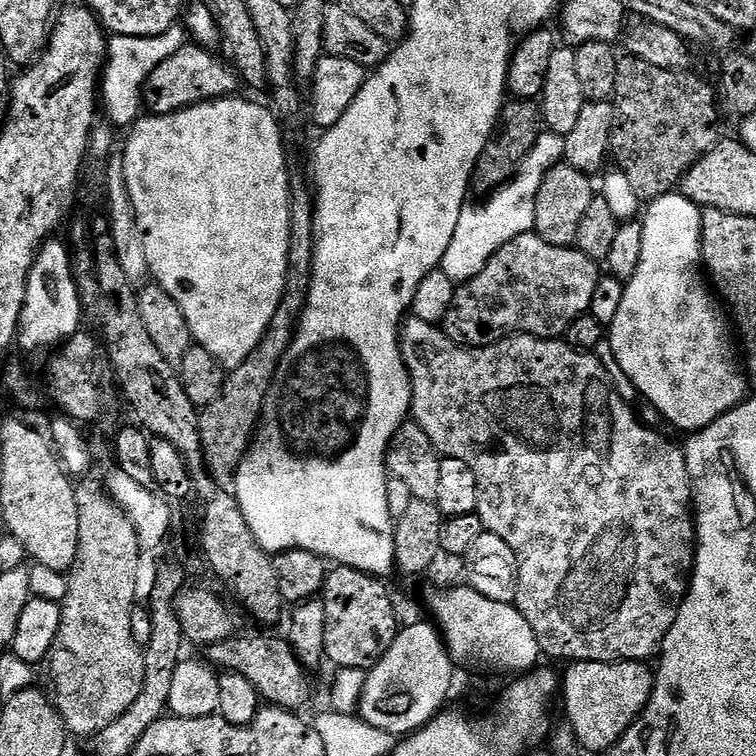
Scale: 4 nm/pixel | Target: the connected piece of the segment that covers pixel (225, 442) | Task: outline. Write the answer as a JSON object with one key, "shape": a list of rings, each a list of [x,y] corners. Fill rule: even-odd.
{"shape":[[[241,364],[227,373],[230,382],[224,382],[226,390],[221,390],[218,398],[214,398],[214,406],[207,404],[199,413],[201,442],[206,442],[203,449],[210,450],[210,460],[204,460],[204,467],[212,480],[231,481],[235,477],[236,470],[244,460],[249,444],[252,443],[256,426],[260,422],[260,411],[272,385],[270,378],[266,378],[264,382],[256,380],[256,384],[238,382],[238,370],[242,370]]]}

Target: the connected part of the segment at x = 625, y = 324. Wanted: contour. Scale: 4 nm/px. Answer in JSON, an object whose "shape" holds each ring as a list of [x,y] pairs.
{"shape":[[[673,190],[651,201],[643,209],[643,218],[644,224],[639,225],[638,259],[627,277],[628,285],[624,293],[619,293],[616,313],[606,328],[606,344],[612,347],[612,356],[617,366],[624,371],[625,378],[645,398],[674,427],[696,434],[709,428],[719,416],[726,415],[745,399],[745,381],[742,376],[740,381],[731,358],[724,356],[724,320],[720,317],[722,308],[702,275],[701,209],[693,200],[687,200],[679,191]]]}

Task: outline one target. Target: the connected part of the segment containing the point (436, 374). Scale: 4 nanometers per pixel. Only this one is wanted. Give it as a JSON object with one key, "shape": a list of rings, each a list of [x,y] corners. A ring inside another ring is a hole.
{"shape":[[[415,318],[409,319],[403,325],[400,333],[400,358],[402,367],[408,374],[408,381],[412,389],[412,406],[410,409],[411,419],[423,430],[428,436],[428,440],[432,443],[432,447],[436,449],[441,457],[450,459],[460,459],[473,471],[476,479],[477,502],[475,515],[480,515],[480,520],[484,523],[483,527],[489,532],[493,532],[498,538],[502,538],[502,542],[506,542],[506,546],[510,546],[510,550],[516,556],[516,598],[515,607],[519,608],[520,613],[526,618],[526,622],[530,622],[530,626],[534,630],[534,634],[540,643],[540,651],[545,657],[553,656],[556,660],[564,660],[563,662],[602,662],[603,664],[618,664],[622,660],[635,660],[637,662],[647,661],[647,656],[657,651],[660,641],[668,632],[669,625],[672,624],[672,617],[676,615],[678,601],[681,599],[682,593],[686,588],[686,564],[684,568],[684,556],[680,553],[680,543],[683,542],[684,536],[680,533],[680,527],[684,524],[684,503],[690,500],[690,481],[688,478],[688,462],[685,453],[680,453],[672,444],[667,444],[662,437],[656,432],[651,432],[648,428],[643,428],[640,424],[635,424],[632,420],[619,420],[616,417],[616,408],[612,405],[612,384],[608,381],[608,376],[604,373],[604,368],[595,360],[592,354],[587,351],[580,351],[572,348],[571,345],[565,343],[563,339],[553,338],[551,340],[541,340],[538,336],[505,336],[502,340],[497,340],[494,344],[486,344],[482,348],[469,348],[461,346],[457,341],[449,338],[443,331],[439,332],[439,327],[427,324],[424,320]]]}

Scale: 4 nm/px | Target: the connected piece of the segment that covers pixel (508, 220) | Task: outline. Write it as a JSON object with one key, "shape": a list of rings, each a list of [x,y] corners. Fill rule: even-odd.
{"shape":[[[541,131],[539,138],[536,139],[530,150],[530,154],[526,154],[526,158],[516,169],[516,175],[503,188],[496,189],[483,202],[476,202],[480,204],[465,203],[464,207],[460,209],[457,225],[453,228],[453,236],[450,237],[449,244],[445,247],[445,254],[438,267],[444,279],[451,280],[457,285],[467,284],[484,269],[486,262],[499,248],[506,246],[506,242],[514,242],[514,238],[529,235],[533,231],[535,199],[538,198],[539,187],[542,186],[543,179],[546,178],[548,171],[561,163],[564,153],[564,139],[565,137],[558,136],[555,132]]]}

